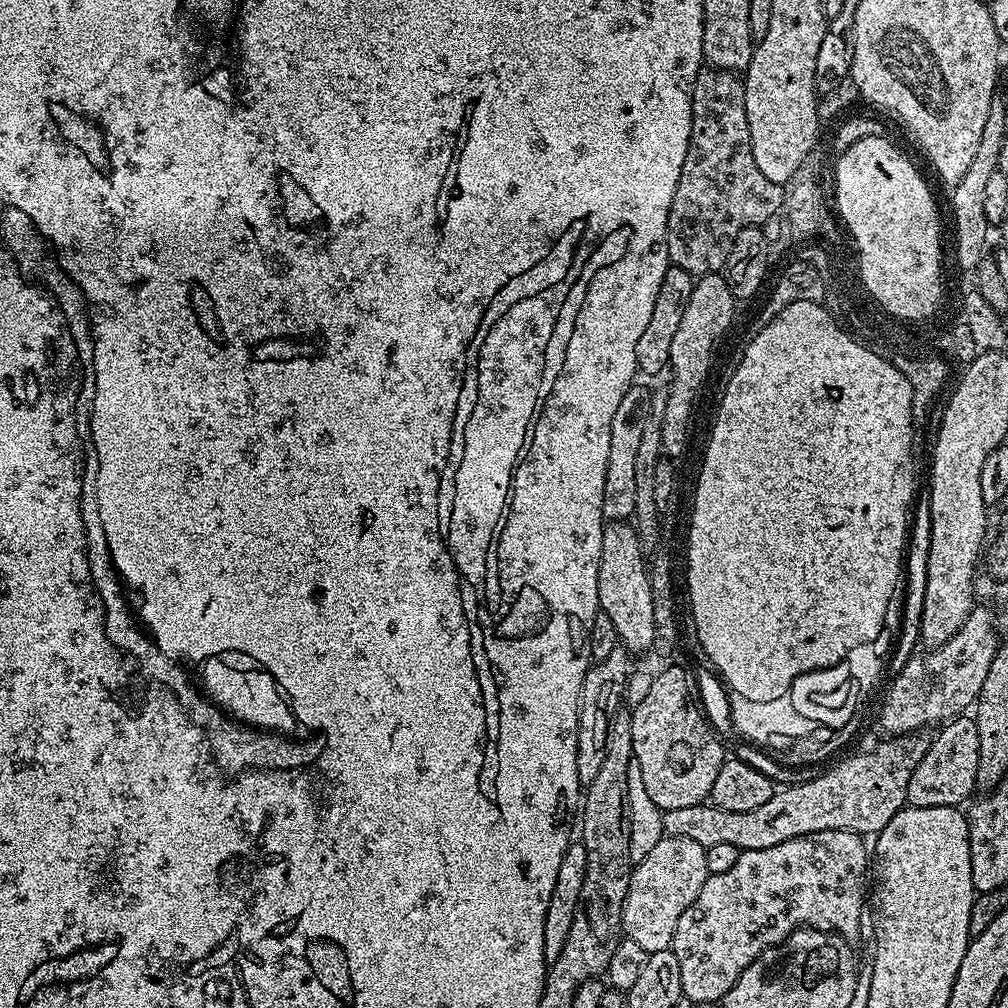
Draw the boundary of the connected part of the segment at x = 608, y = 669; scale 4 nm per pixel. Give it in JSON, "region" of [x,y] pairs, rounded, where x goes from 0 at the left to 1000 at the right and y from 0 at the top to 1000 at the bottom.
{"region":[[[613,641],[601,653],[590,656],[577,677],[573,720],[573,772],[576,779],[582,780],[589,776],[589,771],[593,769],[597,755],[601,752],[601,732],[605,728],[605,716],[607,711],[616,705],[617,695],[621,690],[625,666],[623,654],[625,654],[623,644]]]}

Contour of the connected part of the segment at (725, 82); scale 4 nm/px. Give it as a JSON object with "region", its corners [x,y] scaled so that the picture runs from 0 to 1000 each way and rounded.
{"region":[[[695,66],[687,86],[687,128],[685,129],[685,141],[681,149],[681,161],[677,161],[677,173],[673,177],[673,185],[669,188],[669,196],[665,200],[665,212],[663,213],[664,259],[673,263],[677,268],[681,268],[688,276],[710,272],[715,268],[721,267],[724,248],[728,244],[728,236],[732,236],[732,232],[736,232],[736,228],[741,226],[761,223],[761,218],[769,210],[771,213],[777,207],[779,193],[779,184],[764,181],[764,177],[760,177],[760,173],[756,173],[756,169],[752,169],[752,161],[748,161],[748,149],[744,145],[744,125],[740,121],[740,97],[738,96],[737,78],[731,72],[721,71],[715,67]]]}

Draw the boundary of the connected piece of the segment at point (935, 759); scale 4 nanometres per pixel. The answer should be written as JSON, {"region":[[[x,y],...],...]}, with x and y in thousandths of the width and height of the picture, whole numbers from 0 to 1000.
{"region":[[[953,708],[939,715],[930,726],[933,727],[924,731],[915,756],[911,756],[907,768],[903,768],[900,797],[907,802],[947,802],[955,799],[965,789],[963,786],[970,782],[970,720],[967,713],[963,709]]]}

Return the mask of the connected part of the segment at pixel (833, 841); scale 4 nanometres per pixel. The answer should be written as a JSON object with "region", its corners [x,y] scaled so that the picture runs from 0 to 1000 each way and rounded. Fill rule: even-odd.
{"region":[[[815,823],[812,827],[796,827],[792,831],[784,831],[784,835],[772,835],[772,839],[760,839],[760,843],[735,844],[732,855],[720,867],[708,867],[703,869],[701,875],[692,883],[692,891],[681,899],[681,907],[673,911],[673,923],[669,923],[667,932],[667,945],[673,950],[673,963],[677,965],[678,991],[684,992],[687,997],[706,996],[717,993],[718,988],[732,974],[736,962],[748,954],[762,940],[775,937],[786,925],[793,921],[811,921],[816,925],[827,925],[836,933],[849,935],[853,929],[853,916],[859,913],[859,890],[863,885],[863,841],[857,838],[858,830],[852,825],[840,825],[839,823]]]}

